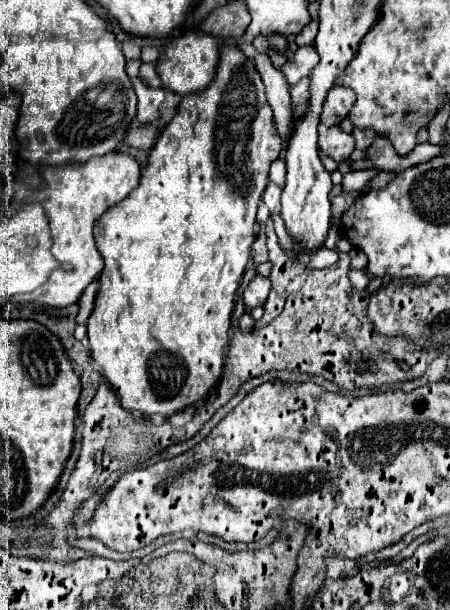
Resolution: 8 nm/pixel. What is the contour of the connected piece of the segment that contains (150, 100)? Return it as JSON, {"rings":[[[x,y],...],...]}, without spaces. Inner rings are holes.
{"rings":[[[134,79],[134,91],[138,95],[138,119],[142,123],[154,121],[160,117],[160,107],[164,103],[164,89],[152,89],[142,83],[142,79]]]}

